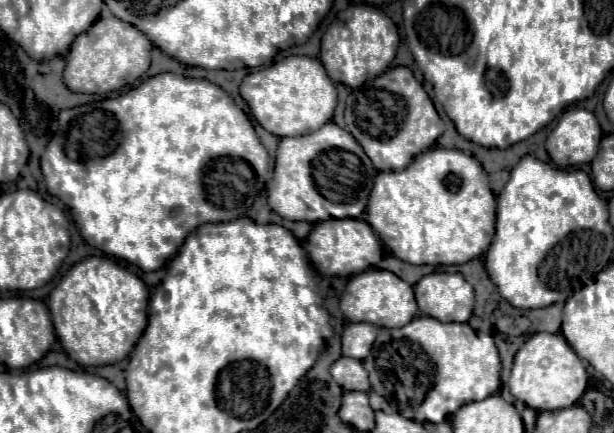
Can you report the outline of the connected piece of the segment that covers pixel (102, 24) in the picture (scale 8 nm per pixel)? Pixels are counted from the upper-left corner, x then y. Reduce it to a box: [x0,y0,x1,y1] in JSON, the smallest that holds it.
[63,16,151,94]

